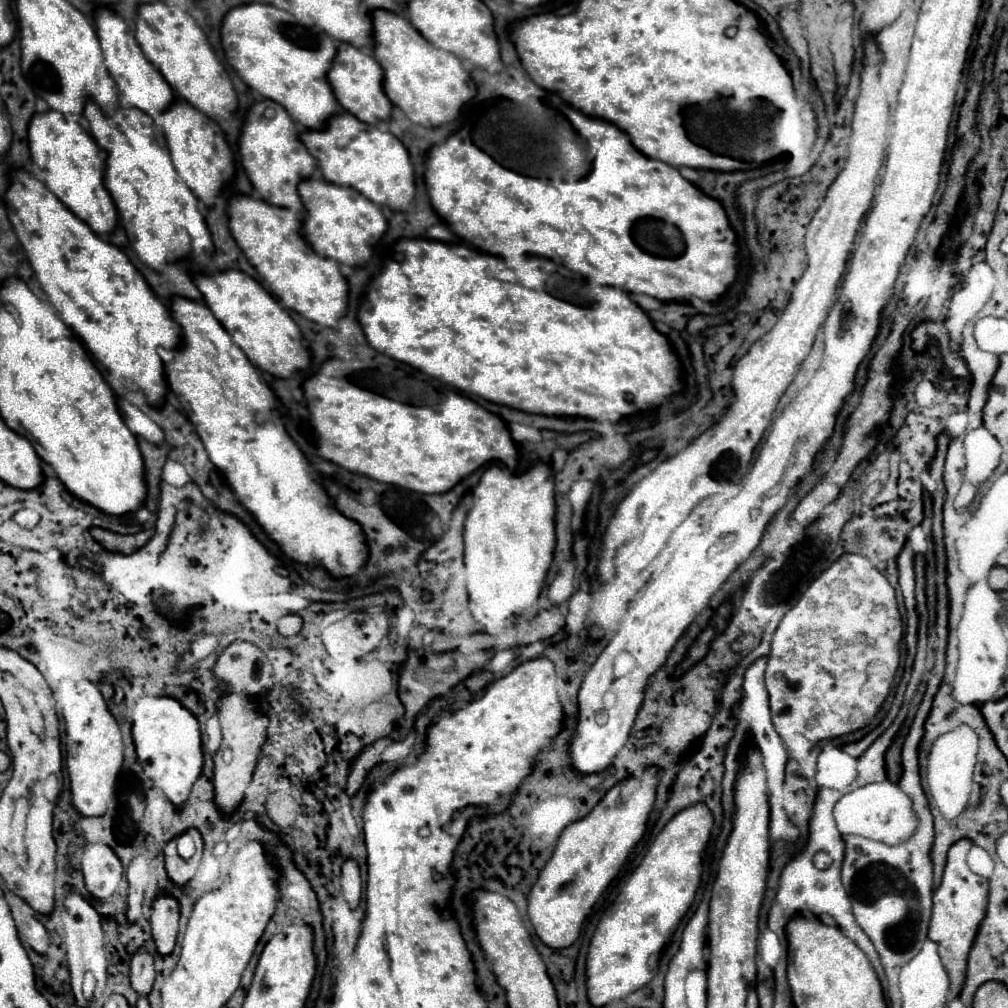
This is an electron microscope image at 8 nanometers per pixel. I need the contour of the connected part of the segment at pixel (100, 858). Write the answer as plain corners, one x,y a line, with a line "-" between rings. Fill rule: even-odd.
88,844
82,856
86,890
96,900
110,898
122,880
122,864
106,844

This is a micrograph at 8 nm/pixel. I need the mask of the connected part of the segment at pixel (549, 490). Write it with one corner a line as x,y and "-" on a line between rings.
538,462
526,474
516,476
504,466
490,466
478,486
474,488
474,502
464,524
464,564
466,564
466,588
470,594
470,612
476,620
474,632
488,632
498,622
512,622
526,608
536,604
540,588
547,576
556,545
556,500
554,470
546,462

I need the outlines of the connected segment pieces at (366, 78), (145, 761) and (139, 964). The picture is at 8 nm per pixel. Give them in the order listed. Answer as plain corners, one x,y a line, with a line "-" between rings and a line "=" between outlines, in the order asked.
342,42
338,46
336,58
332,62
332,68
328,72
328,84
338,100
338,106
344,108
346,112
350,112
352,116
356,116
358,120
366,122
366,124
378,124
378,122
386,122
390,118
390,100
386,98
384,90
382,90
382,68
380,64
364,50
=
168,696
140,698
132,708
130,718
134,718
132,736
138,760
146,776
168,796
174,806
182,808
188,804
192,784
198,780
202,770
202,742
198,720
178,700
=
138,950
132,958
130,964
130,982
132,988
138,992
138,996
148,996
152,986
154,986
154,966
152,966
152,956
146,950

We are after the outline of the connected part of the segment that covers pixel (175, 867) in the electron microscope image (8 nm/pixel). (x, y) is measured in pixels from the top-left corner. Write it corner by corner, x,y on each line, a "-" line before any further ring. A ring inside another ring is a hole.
192,828
190,834
194,836
194,842
196,842
196,854
190,860
178,858
178,854
176,854
176,840
168,842
166,850
164,850
164,854
166,854
166,872
168,872
168,878
176,886
184,886
184,884
188,884
188,880
194,878
196,868
198,868
200,858
202,858
202,838
200,838
200,832

